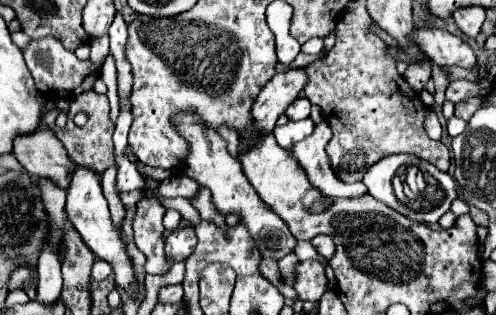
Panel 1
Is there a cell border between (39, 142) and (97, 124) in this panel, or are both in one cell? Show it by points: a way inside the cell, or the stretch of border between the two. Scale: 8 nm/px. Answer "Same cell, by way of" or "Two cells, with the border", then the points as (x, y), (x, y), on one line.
Two cells, with the border (42, 126), (49, 128), (61, 140), (68, 152), (69, 158), (78, 167)

